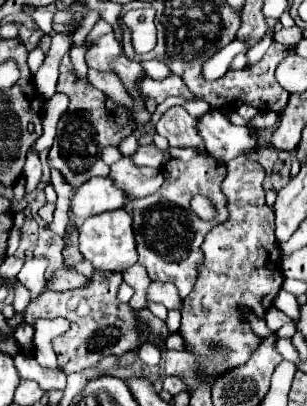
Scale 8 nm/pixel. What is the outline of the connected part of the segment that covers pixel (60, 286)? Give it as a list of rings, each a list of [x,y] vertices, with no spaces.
[[[63,266],[53,274],[53,280],[49,280],[46,283],[47,289],[57,292],[67,292],[67,290],[85,288],[85,286],[89,286],[89,280],[83,274],[63,270]]]

